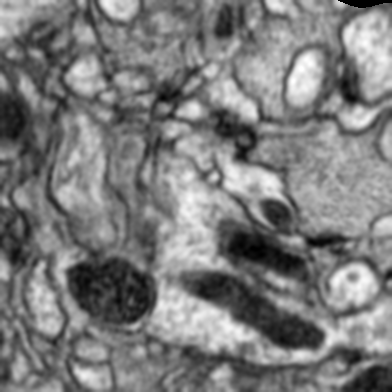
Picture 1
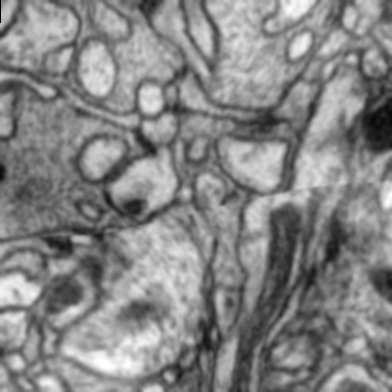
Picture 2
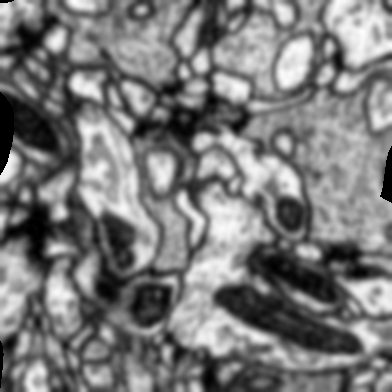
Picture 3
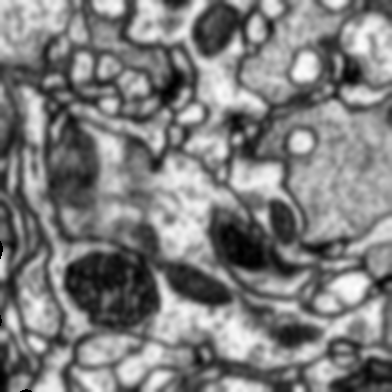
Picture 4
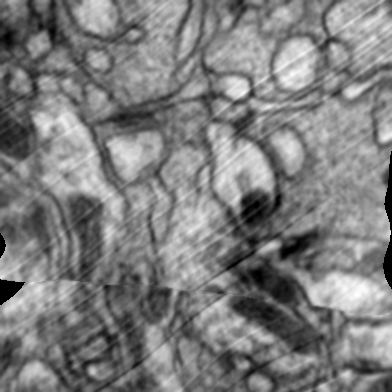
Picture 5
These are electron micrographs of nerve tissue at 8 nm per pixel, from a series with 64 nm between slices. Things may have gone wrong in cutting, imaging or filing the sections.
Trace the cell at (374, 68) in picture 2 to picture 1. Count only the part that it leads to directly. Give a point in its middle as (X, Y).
(34, 52)

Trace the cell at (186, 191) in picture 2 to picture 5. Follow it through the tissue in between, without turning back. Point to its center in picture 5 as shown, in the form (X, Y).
(204, 180)

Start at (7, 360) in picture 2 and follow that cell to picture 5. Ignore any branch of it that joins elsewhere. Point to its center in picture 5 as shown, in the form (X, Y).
(345, 378)

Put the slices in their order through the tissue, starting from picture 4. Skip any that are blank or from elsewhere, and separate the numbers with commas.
4, 1, 3, 5, 2

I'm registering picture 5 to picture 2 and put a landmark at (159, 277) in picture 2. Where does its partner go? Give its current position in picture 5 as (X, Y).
(207, 279)

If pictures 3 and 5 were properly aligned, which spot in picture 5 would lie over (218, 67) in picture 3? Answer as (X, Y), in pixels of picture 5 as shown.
(212, 69)

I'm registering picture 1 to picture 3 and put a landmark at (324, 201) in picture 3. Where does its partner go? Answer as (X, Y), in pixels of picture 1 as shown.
(310, 201)

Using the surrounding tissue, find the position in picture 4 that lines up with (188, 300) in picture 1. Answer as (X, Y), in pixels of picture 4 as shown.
(192, 306)

